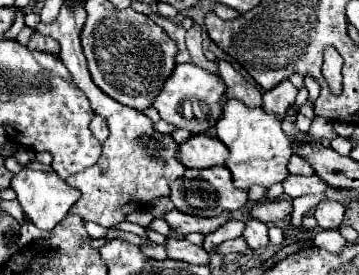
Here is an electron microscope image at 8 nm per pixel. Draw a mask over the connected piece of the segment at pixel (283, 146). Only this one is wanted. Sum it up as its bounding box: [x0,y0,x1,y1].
[217,99,293,189]

